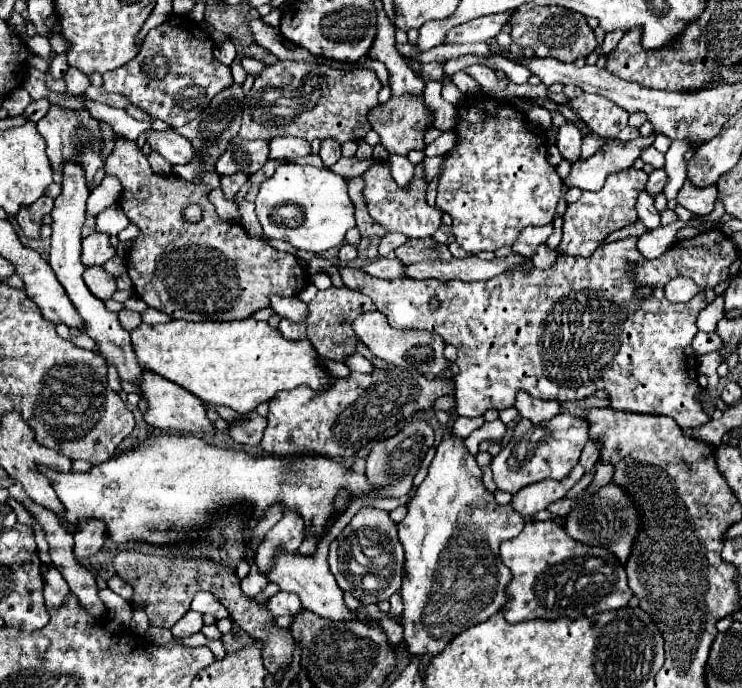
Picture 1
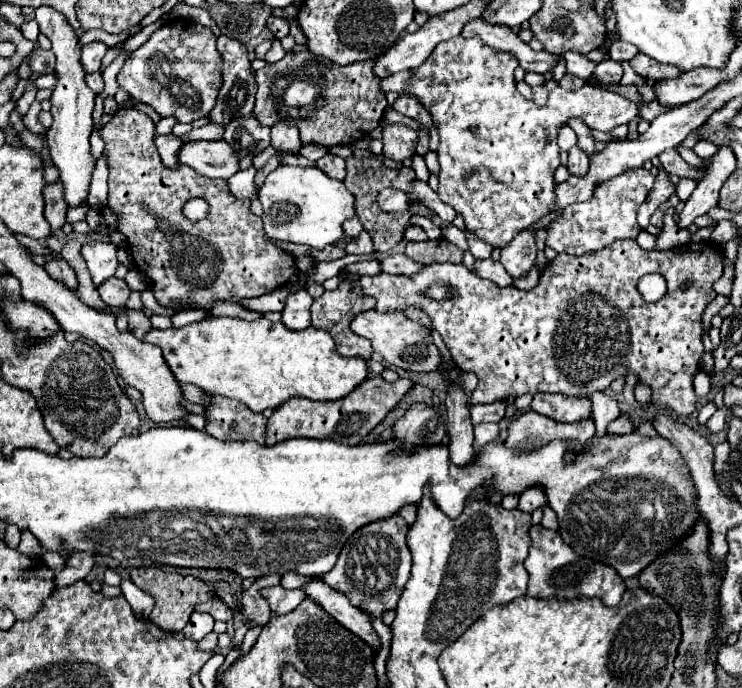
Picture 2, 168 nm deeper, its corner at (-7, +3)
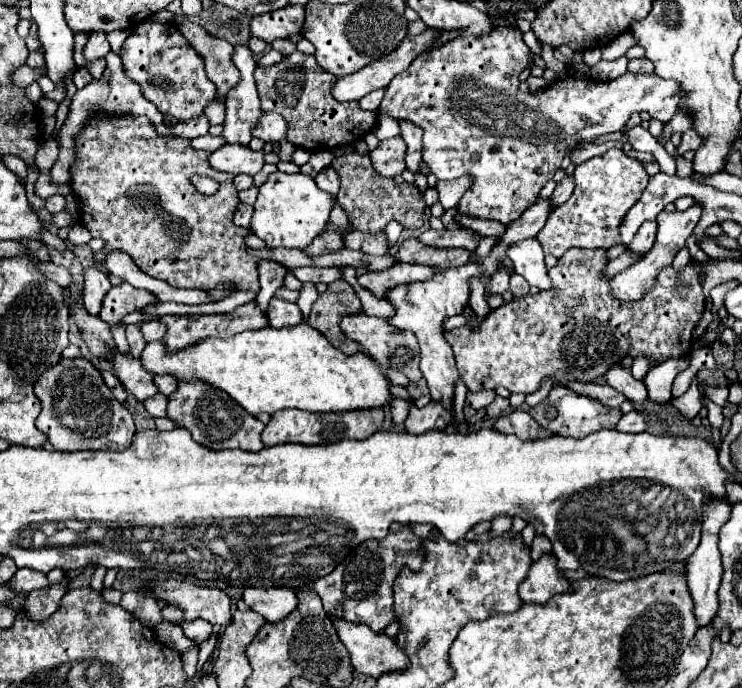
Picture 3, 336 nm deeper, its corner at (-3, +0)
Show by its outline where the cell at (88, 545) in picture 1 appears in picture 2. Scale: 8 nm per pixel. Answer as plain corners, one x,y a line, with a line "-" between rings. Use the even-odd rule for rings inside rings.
74,551
72,557
66,559
66,567
60,573
56,573
56,577
54,577
56,589
58,587
68,587
68,585
74,585
76,581
86,579
86,575
92,569
92,563
94,563
94,555
92,553

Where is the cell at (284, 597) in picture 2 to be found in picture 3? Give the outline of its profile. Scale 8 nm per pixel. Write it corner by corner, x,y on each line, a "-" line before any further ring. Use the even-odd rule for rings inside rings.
246,588
244,602
250,610
262,614
268,622
286,618
298,606
296,594
288,588

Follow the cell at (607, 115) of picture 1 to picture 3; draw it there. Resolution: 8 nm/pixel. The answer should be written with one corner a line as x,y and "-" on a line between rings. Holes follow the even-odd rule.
496,28
496,32
492,32
492,36
464,36
464,38
452,38
448,40
446,44
442,44
440,48
434,48
434,50
428,50
424,54
420,54
408,70
400,72
398,76
394,76
394,80
388,84
386,88
386,96
378,108
378,112
388,112
390,116
394,116
396,120
410,120
414,122
416,126
420,126
424,130
424,136
422,136
422,160
428,164
428,168
432,170
432,174
438,178
438,180
454,180
462,174
470,174
474,176
474,182
472,186
464,192
464,196
460,198
456,210
462,214
462,216
470,216
470,218
484,218
484,220
496,220
496,222
502,222
502,224
512,224
514,220
518,220
522,216
522,212
532,206
536,200
538,200
538,194
542,190
542,186
554,178
554,172
560,168
562,164
562,158
564,158
564,152
572,146
576,146
578,142
590,142
594,140
596,136
602,136
602,134
610,134
610,132
620,132
624,128
624,124
628,122
630,114
632,112
648,112
652,118
660,120
660,122
668,122
674,112
678,110
680,106
680,100
684,96
684,90
680,88
680,84
676,80
664,80
660,78
658,74
630,74
626,72
624,76
616,78
616,80
610,80
610,82
598,82
594,78
582,78
582,80
576,80
572,76
564,78
564,80
556,80
552,82
548,88
544,88
540,94
522,94
518,90
518,76
524,68
528,68
528,60
530,58
530,50
528,46
524,44
522,40
522,32
516,28
516,30
506,30
506,28

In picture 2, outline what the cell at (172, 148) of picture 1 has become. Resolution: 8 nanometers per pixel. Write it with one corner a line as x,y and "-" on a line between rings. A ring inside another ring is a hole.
188,141
180,149
180,161
190,165
196,173
214,179
232,177
238,167
238,157
234,149
224,141

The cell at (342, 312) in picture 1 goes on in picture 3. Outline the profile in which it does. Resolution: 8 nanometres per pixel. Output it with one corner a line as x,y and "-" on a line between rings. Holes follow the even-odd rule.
336,280
314,302
308,324
312,328
316,328
318,332
322,332
328,338
328,342
332,342
332,346
336,346
344,354
352,356
352,354
360,352
362,346
344,336
344,332
340,330
340,320
348,314
358,314
360,310
362,310
362,302
360,302
356,290
348,282

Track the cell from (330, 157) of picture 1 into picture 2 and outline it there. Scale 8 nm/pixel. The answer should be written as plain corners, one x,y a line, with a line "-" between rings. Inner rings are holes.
326,153
322,159
316,161
316,167
320,171
324,171
328,177
332,179
338,179
342,181
346,177
346,167
344,167
344,159
342,157
336,157
336,155
330,155

